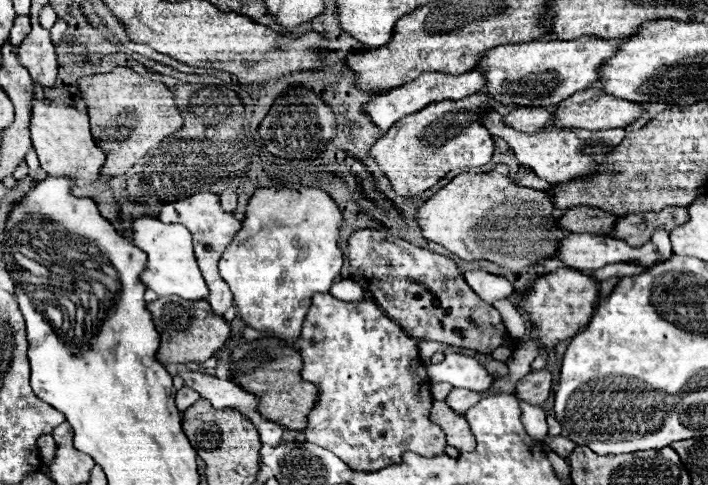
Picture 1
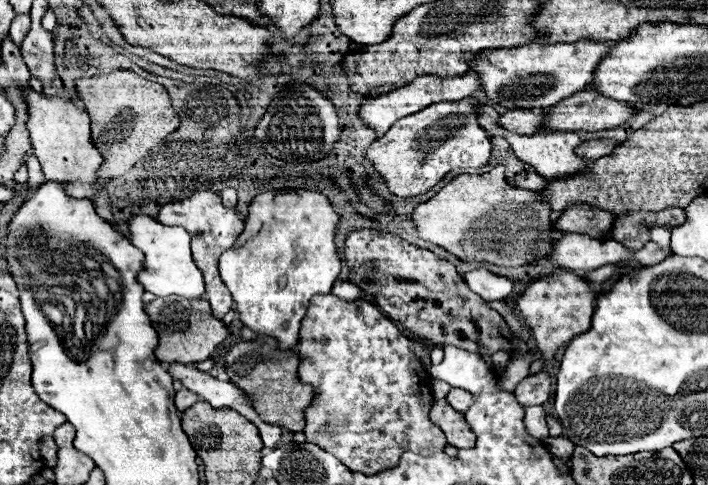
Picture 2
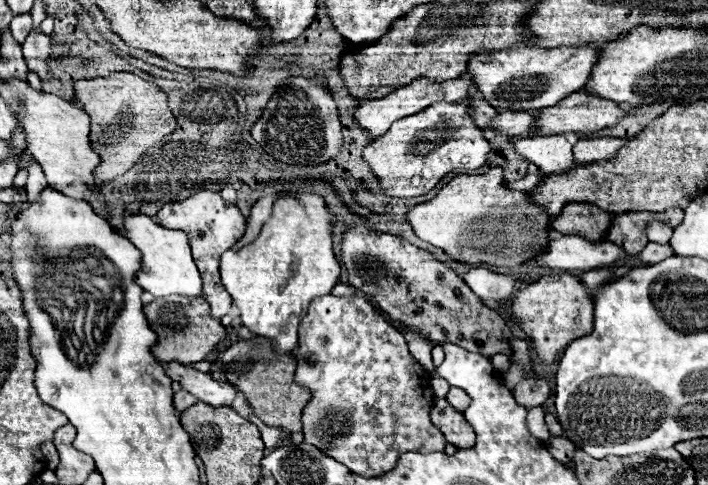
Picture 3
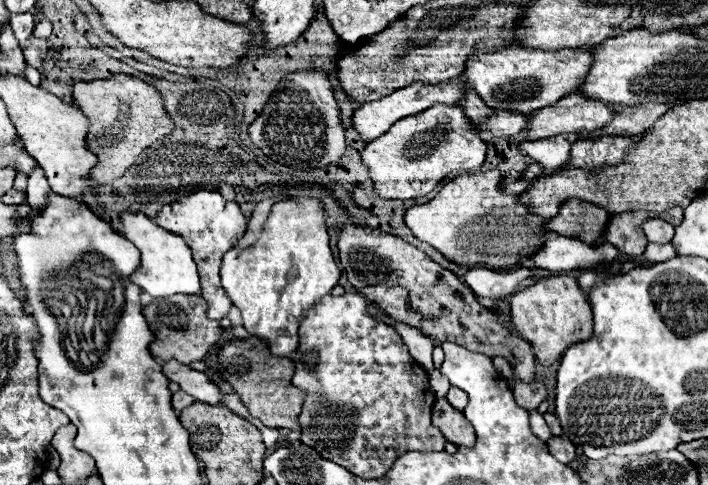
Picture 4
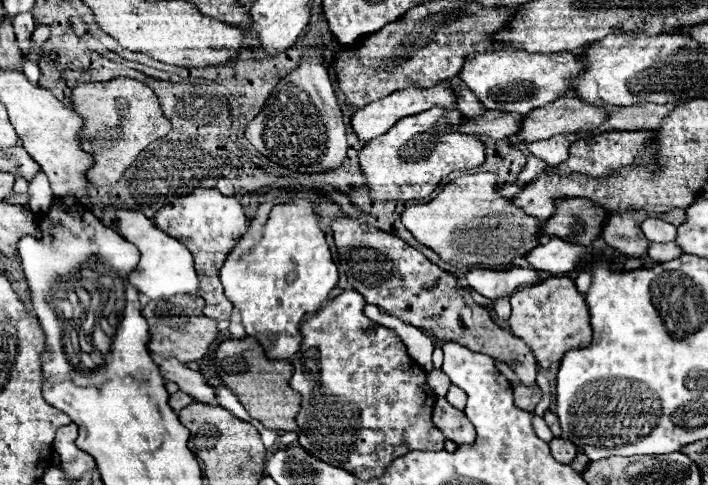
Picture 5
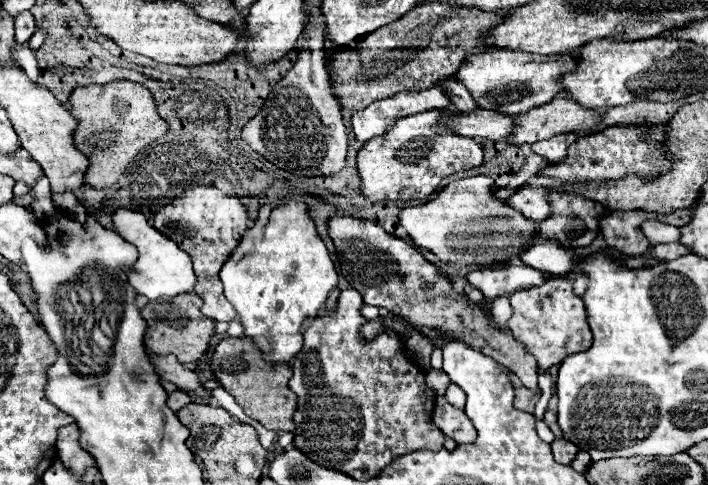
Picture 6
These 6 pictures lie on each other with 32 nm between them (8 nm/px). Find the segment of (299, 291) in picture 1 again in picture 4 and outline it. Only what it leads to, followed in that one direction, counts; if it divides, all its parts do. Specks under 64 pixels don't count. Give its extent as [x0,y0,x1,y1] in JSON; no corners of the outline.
[220,196,340,356]

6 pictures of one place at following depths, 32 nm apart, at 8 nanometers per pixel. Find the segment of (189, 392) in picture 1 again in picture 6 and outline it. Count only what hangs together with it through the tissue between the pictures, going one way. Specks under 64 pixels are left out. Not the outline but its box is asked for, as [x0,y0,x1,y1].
[168,392,192,412]

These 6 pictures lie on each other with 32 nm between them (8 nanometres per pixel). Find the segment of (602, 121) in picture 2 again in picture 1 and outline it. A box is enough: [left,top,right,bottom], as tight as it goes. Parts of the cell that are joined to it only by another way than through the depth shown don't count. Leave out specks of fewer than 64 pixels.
[556,88,648,130]

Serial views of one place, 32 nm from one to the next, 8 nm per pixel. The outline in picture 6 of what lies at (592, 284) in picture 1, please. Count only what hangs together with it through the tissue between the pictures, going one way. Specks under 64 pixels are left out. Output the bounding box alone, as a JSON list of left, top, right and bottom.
[508,278,592,370]

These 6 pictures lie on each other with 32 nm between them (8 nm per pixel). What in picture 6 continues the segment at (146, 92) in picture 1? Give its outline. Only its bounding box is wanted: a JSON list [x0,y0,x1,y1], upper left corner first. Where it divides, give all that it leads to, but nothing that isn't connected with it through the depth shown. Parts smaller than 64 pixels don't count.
[70,80,168,188]

